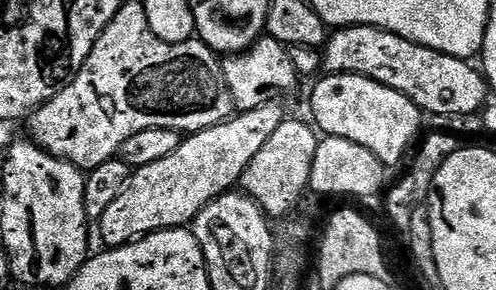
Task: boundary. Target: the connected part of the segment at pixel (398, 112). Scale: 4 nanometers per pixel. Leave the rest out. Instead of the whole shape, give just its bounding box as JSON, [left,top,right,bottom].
[309,74,423,168]

